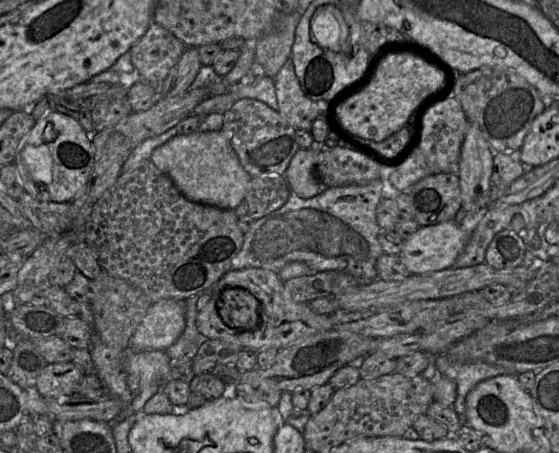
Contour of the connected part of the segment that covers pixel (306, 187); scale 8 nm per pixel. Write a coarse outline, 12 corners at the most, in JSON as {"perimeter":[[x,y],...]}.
{"perimeter":[[322,146],[295,153],[284,174],[290,192],[312,198],[327,188],[315,173]]}

